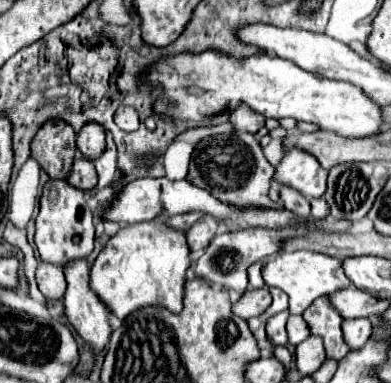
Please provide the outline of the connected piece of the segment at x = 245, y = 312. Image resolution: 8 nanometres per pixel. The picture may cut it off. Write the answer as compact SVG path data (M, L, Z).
M266 288L246 290L242 298L232 306L232 312L244 320L252 316L260 316L270 306L270 292Z

